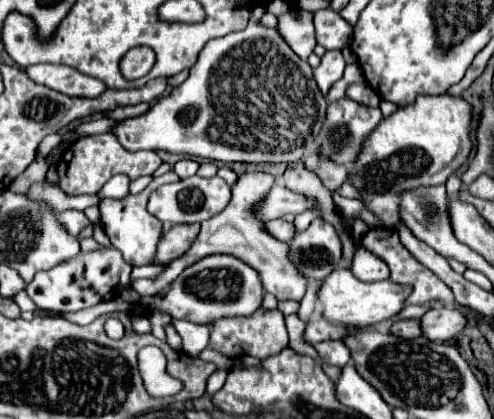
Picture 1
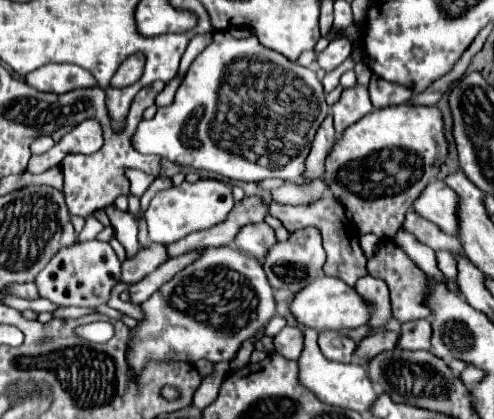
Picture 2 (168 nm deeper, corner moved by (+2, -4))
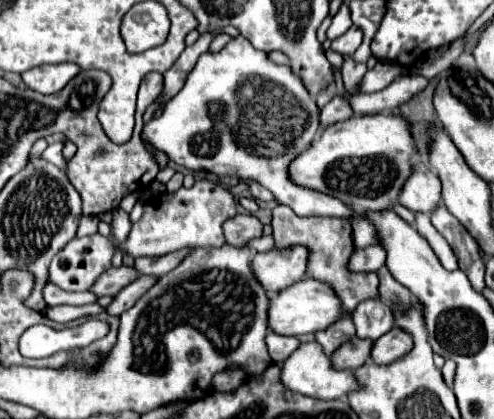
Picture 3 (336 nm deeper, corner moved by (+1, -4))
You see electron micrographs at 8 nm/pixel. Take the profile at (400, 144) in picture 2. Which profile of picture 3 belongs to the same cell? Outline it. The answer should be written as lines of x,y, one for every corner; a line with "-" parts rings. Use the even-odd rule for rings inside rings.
366,114
336,122
322,130
322,134
312,142
312,146
290,164
290,178
300,186
320,190
342,200
356,214
392,210
392,204
398,200
406,180
410,178
412,156
418,152
410,128
410,122
400,114

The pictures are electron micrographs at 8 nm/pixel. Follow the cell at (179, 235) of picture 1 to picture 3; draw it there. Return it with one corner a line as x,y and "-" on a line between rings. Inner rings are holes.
122,264
120,268
106,270
90,290
98,296
116,296
126,284
134,282
136,278
138,278
136,268

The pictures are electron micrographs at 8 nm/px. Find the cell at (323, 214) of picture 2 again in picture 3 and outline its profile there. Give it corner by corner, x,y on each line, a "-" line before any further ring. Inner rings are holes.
278,204
272,210
272,228
274,228
274,238
278,248
302,244
310,250
306,276
332,284
332,288
342,300
344,312
352,312
358,306
358,302
378,296
378,276
374,272
348,270
348,260
354,252
352,224
348,218
316,218
316,216
304,218
304,216
296,216
288,206

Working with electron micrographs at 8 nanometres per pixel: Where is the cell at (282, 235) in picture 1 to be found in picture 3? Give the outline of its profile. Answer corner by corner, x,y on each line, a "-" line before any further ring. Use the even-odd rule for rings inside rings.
238,214
226,220
224,236
230,246
244,248
250,240
262,236
262,224
254,214

